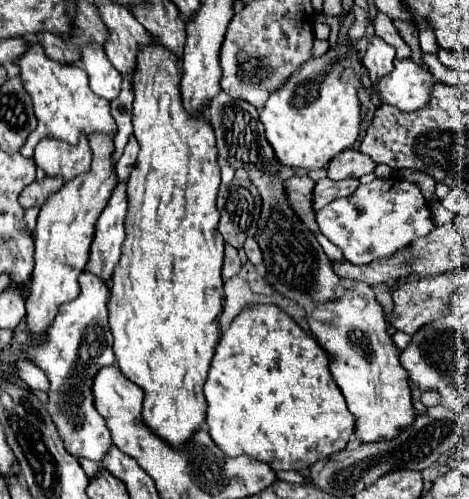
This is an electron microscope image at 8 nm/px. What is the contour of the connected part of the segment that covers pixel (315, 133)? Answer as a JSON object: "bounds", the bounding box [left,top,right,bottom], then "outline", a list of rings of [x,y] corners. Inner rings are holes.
{"bounds":[260,40,364,170],"outline":[[[348,40],[336,42],[328,52],[320,58],[310,58],[296,70],[288,80],[286,86],[280,86],[270,94],[266,106],[260,112],[260,120],[266,128],[266,138],[272,144],[276,158],[284,166],[292,166],[298,170],[318,170],[328,166],[328,162],[342,150],[350,148],[358,134],[360,134],[360,98],[358,88],[362,86],[364,64],[360,62],[360,54],[356,46]]]}

